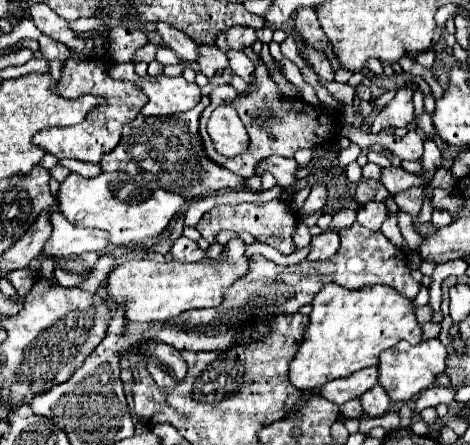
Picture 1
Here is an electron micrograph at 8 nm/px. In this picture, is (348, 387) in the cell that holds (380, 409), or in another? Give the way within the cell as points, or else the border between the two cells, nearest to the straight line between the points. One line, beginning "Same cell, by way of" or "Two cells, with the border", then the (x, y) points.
Two cells, with the border (360, 399), (360, 397), (365, 392), (367, 392), (367, 390), (374, 388), (378, 383)

